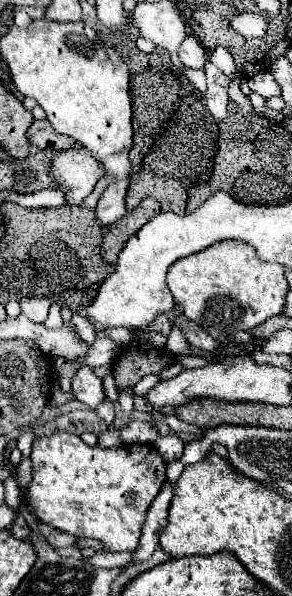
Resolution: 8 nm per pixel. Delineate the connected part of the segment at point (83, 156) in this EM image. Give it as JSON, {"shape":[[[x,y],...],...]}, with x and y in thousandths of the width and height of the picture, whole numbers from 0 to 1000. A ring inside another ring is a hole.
{"shape":[[[253,245],[185,265],[178,295],[240,342],[281,342],[342,302],[349,285],[295,248]]]}

